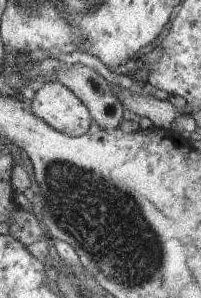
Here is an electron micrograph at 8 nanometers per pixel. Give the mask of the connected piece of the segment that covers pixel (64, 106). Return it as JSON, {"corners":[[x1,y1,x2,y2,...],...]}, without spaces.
{"corners":[[47,81,39,86,28,108,38,119,65,134,81,136,96,128,86,103,60,82]]}

